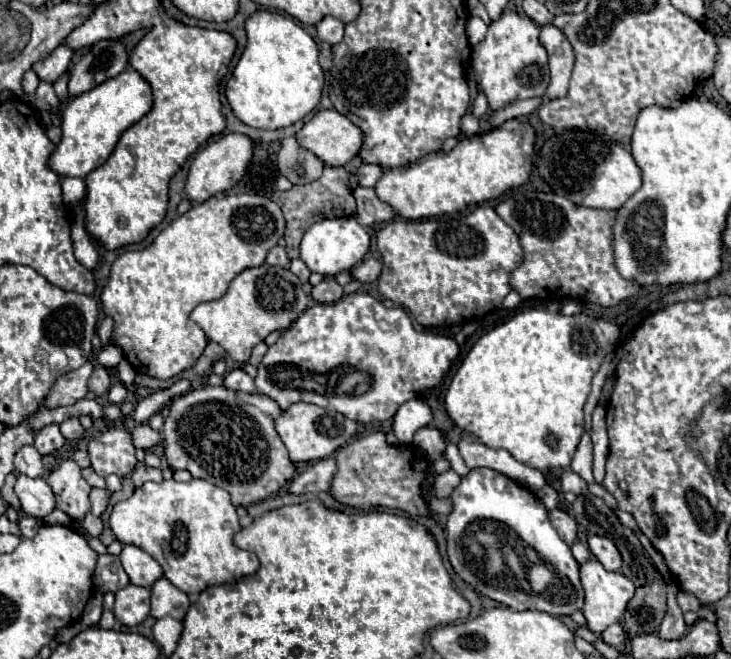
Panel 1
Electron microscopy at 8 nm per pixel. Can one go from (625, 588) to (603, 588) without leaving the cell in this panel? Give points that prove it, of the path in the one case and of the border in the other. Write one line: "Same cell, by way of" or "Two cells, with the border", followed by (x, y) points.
Same cell, by way of (623, 584)

